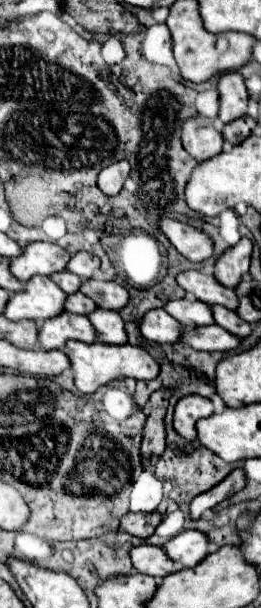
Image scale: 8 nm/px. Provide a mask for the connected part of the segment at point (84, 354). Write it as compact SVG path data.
M70 340L70 344L66 342L64 346L66 356L72 362L72 370L76 376L76 388L82 394L94 394L100 386L118 380L118 378L134 378L134 380L154 380L160 374L160 366L158 362L142 348L142 346L110 346L110 344L82 344L76 340Z

